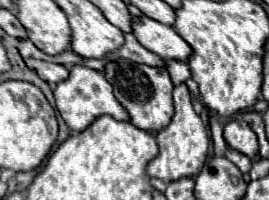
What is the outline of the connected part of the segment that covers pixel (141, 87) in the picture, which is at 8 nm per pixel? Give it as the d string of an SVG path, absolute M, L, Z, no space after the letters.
M114 59L114 61L108 61L104 65L102 73L104 73L106 81L114 87L114 97L128 111L130 123L134 127L156 133L156 131L164 129L170 123L170 119L174 115L174 107L172 107L172 89L174 89L174 85L172 85L170 75L168 75L166 69Z

